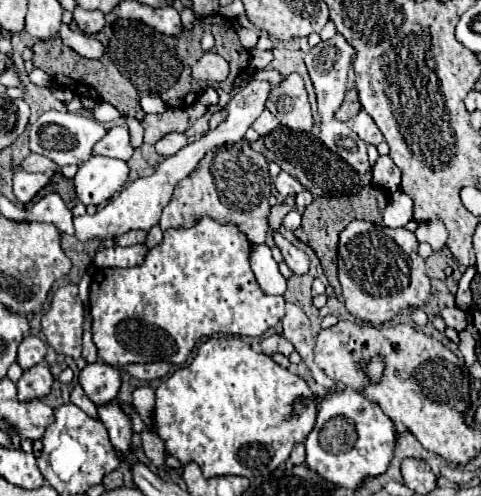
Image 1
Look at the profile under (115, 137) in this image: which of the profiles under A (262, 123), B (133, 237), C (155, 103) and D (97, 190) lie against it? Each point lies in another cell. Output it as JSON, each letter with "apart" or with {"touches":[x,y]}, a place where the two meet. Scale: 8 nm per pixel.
{"A":"apart","B":"apart","C":"apart","D":{"touches":[110,156]}}

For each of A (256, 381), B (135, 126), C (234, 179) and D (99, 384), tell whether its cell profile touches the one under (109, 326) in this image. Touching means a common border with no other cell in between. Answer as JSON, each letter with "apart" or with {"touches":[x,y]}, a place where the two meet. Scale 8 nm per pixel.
{"A":{"touches":[229,335]},"B":"apart","C":{"touches":[215,220]},"D":{"touches":[108,364]}}

